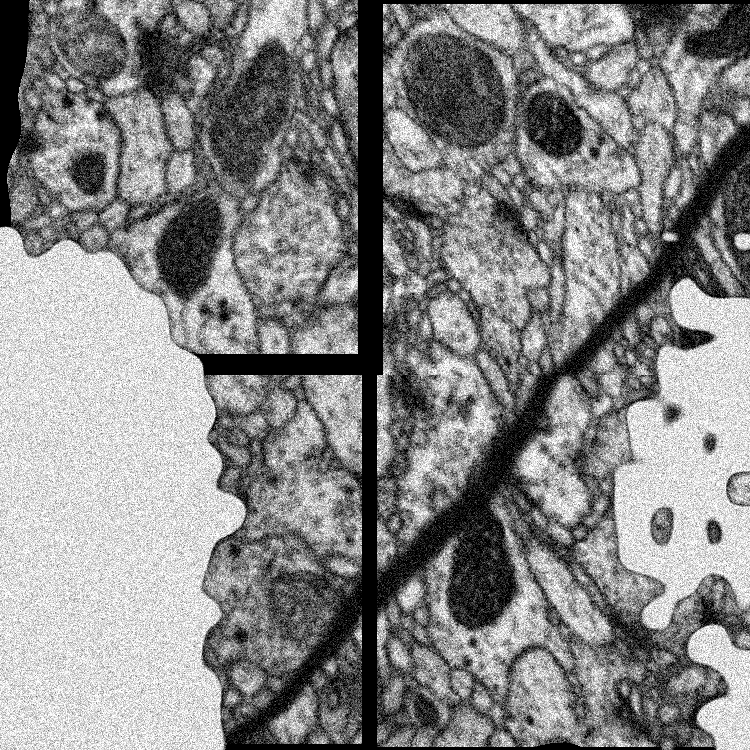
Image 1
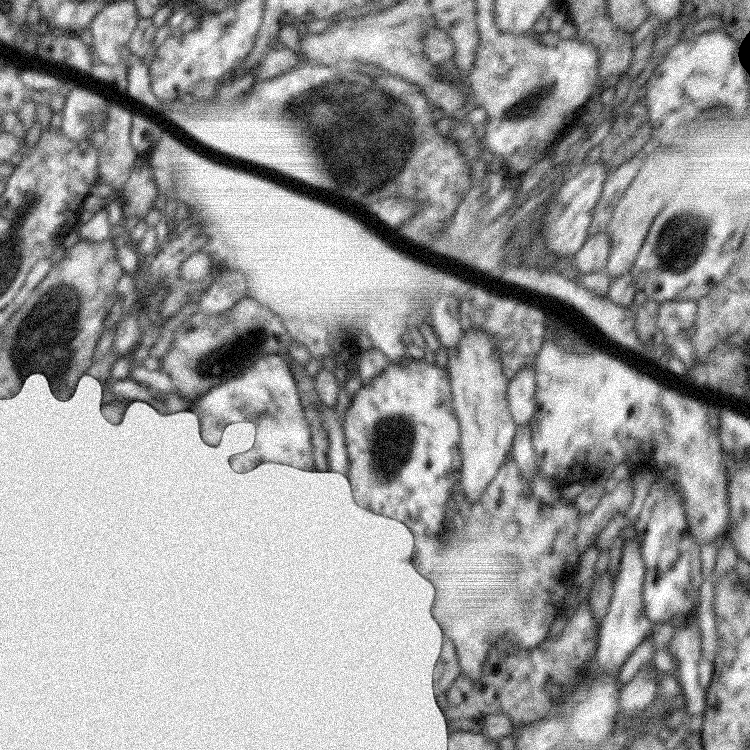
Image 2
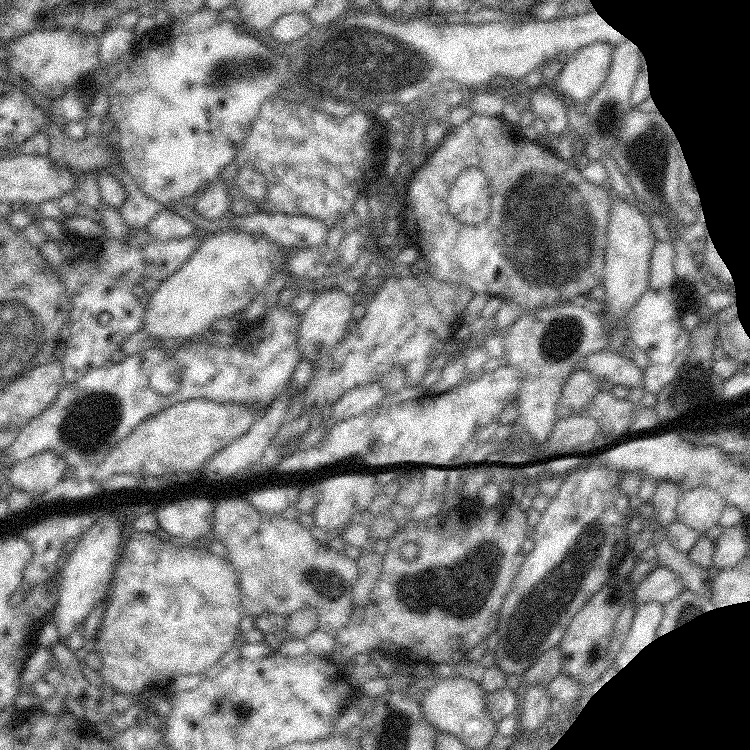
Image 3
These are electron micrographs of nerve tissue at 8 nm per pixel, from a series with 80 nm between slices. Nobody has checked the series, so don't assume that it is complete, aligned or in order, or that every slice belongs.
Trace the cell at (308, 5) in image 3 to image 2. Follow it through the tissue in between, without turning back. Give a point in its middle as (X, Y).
(662, 175)

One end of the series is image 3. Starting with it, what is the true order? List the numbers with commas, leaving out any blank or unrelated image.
3, 1, 2

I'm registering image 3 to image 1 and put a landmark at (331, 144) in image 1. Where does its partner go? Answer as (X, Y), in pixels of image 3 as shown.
(405, 155)

